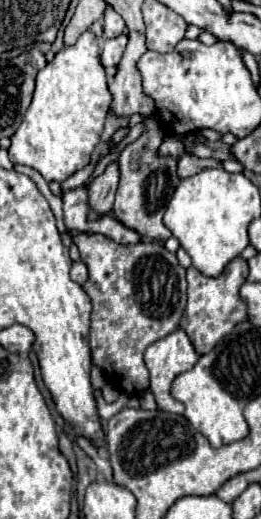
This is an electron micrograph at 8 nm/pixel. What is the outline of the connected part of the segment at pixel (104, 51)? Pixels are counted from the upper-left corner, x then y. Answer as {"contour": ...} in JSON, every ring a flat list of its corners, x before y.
{"contour":[[121,34,117,38,105,40,103,48,101,48,101,62,103,62,103,66,119,64,119,60,121,60,121,56,125,52,125,46,127,46,127,34]]}

